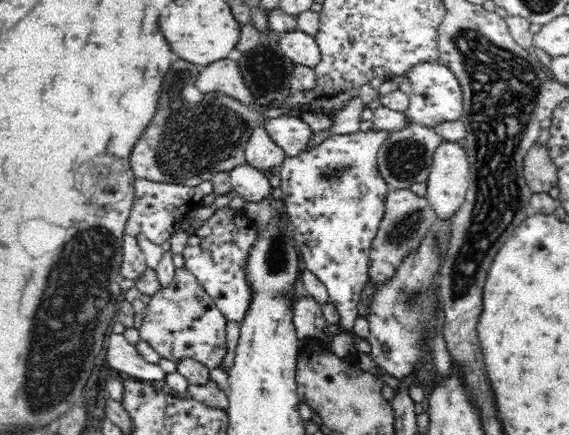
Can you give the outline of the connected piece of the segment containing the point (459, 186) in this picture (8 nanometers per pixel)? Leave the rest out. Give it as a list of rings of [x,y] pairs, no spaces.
[[[443,140],[434,153],[425,193],[439,219],[451,220],[463,205],[471,181],[469,167],[464,148],[456,142]]]

